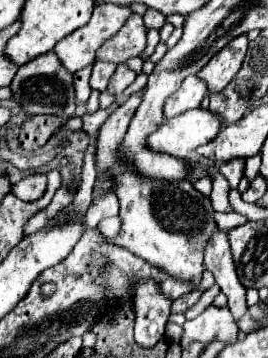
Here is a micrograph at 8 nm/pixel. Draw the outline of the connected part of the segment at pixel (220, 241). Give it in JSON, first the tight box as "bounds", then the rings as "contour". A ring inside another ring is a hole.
{"bounds":[205,231,247,319],"contour":[[[215,231],[205,245],[205,269],[213,273],[215,283],[219,285],[221,293],[227,295],[233,317],[239,319],[243,313],[247,313],[245,303],[245,287],[239,283],[233,257],[231,257],[231,245],[225,231]]]}

